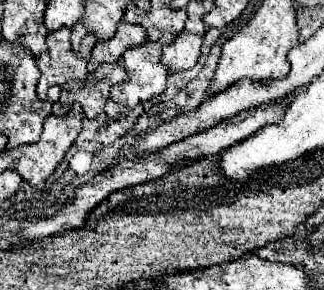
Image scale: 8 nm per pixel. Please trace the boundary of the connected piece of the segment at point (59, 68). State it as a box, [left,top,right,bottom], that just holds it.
[37,26,97,100]

